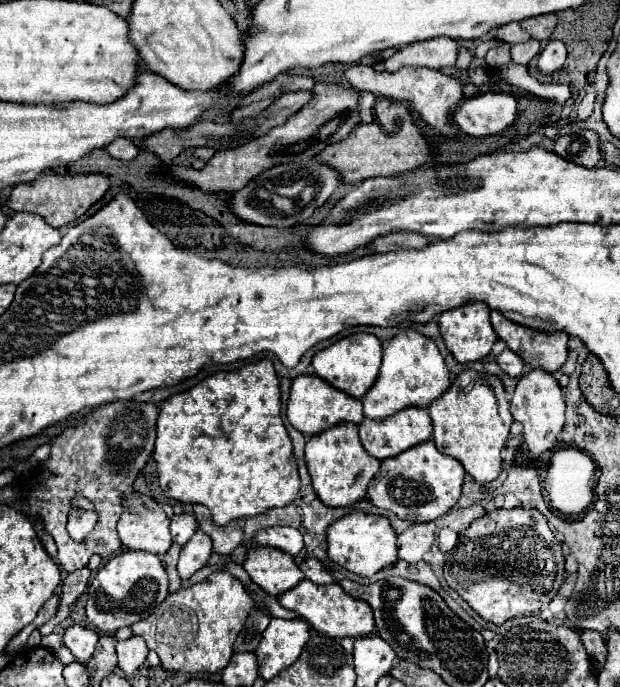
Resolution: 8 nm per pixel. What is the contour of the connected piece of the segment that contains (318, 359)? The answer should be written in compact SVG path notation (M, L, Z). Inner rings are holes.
M352 334L346 336L342 340L338 340L336 344L320 350L314 358L312 358L312 368L316 372L316 376L320 376L322 380L326 380L330 386L350 394L352 398L362 398L368 388L374 384L378 370L382 364L382 344L374 334Z

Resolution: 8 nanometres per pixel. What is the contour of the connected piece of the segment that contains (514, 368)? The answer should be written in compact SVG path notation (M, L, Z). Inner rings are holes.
M506 348L506 350L496 358L496 362L500 364L500 368L502 368L508 376L522 376L524 362L520 360L520 356L518 356L516 352L512 352L512 350Z

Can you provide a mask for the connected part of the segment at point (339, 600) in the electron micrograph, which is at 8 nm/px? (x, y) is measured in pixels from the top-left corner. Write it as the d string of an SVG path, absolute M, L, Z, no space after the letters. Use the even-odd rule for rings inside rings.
M302 580L298 586L290 588L288 592L282 592L278 596L278 602L282 604L282 608L294 610L304 620L308 620L316 632L332 636L332 638L346 638L346 636L358 638L358 636L374 632L374 616L372 616L370 604L346 594L340 588L340 584L316 586L310 580Z

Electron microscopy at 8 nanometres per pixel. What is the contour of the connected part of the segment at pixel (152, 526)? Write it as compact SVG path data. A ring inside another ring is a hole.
M132 492L122 500L124 512L118 520L118 536L130 550L146 550L152 554L164 554L170 544L170 518L162 506L140 492Z

